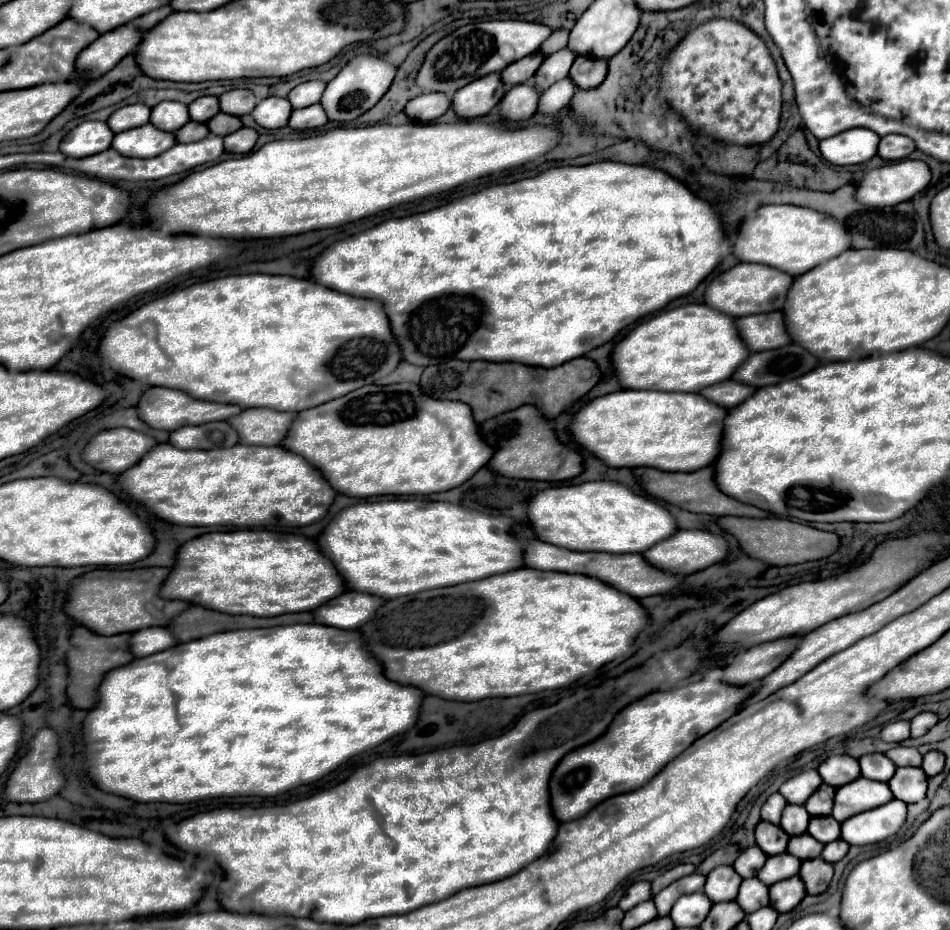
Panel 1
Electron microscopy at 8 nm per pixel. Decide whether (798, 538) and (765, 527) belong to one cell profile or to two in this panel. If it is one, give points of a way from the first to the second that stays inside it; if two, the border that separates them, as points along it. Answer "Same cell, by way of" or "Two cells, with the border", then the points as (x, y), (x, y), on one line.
Same cell, by way of (782, 528)

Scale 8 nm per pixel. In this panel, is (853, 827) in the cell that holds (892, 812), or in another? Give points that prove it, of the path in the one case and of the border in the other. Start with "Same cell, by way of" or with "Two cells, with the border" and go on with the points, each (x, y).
Same cell, by way of (874, 823), (856, 835)

